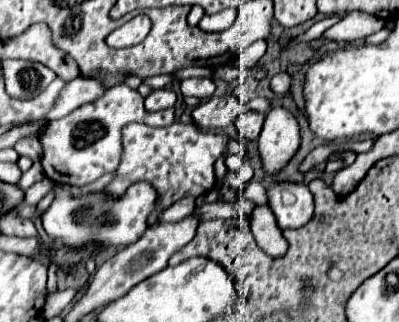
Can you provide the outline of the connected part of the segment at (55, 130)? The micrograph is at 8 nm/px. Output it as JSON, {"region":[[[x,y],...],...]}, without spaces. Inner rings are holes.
{"region":[[[126,84],[116,86],[114,90],[106,90],[96,102],[84,104],[70,112],[62,120],[48,122],[40,132],[38,140],[42,144],[42,168],[46,178],[54,184],[72,184],[84,186],[100,176],[114,172],[118,166],[120,154],[120,130],[130,122],[144,122],[148,126],[170,126],[174,122],[174,108],[160,112],[146,112],[144,98],[138,90],[128,88]]]}

